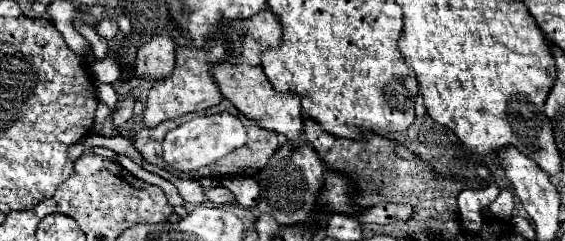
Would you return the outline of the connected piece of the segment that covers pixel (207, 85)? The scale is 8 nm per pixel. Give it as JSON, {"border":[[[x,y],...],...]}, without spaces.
{"border":[[[215,42],[213,46],[203,46],[203,48],[195,48],[195,46],[177,48],[177,62],[175,62],[171,76],[155,80],[153,86],[149,88],[147,102],[145,102],[145,114],[143,114],[145,126],[153,128],[159,122],[165,122],[169,118],[177,118],[189,112],[201,112],[201,110],[207,110],[209,106],[219,104],[221,92],[217,88],[217,82],[211,78],[209,68],[215,62],[223,60],[225,56],[227,56],[227,46],[223,42]]]}

